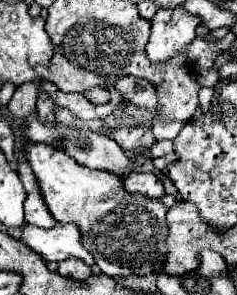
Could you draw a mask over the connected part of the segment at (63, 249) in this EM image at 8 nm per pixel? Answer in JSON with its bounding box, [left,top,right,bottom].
[21,224,95,267]

